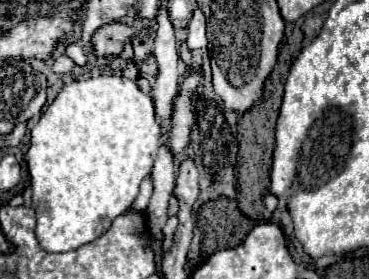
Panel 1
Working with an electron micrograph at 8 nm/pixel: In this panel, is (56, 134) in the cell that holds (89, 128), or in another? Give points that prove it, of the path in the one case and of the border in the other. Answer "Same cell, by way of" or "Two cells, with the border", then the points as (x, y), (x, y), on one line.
Same cell, by way of (73, 123)

